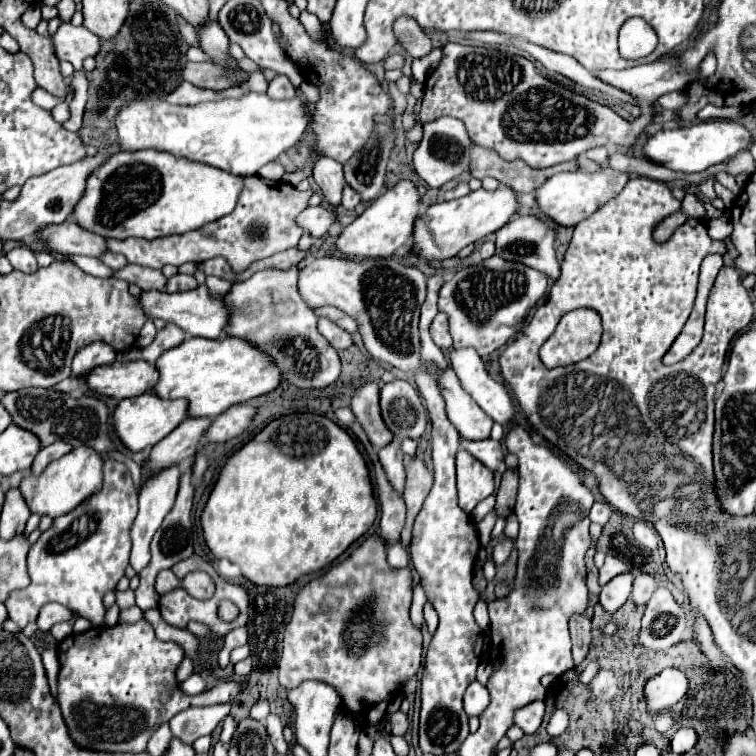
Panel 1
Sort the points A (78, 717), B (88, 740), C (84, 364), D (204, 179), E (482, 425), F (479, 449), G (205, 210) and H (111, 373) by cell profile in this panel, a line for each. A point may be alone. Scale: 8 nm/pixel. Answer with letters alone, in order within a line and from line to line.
A B
C
D G
E
F
H

